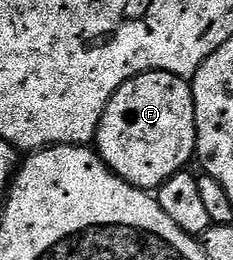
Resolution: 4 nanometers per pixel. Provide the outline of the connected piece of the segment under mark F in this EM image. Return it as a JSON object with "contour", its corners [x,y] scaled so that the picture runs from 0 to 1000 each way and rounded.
{"contour":[[[618,277],[558,300],[472,377],[412,504],[403,569],[451,638],[558,715],[622,731],[687,723],[712,685],[794,658],[841,592],[841,412],[820,319],[725,277]]]}

